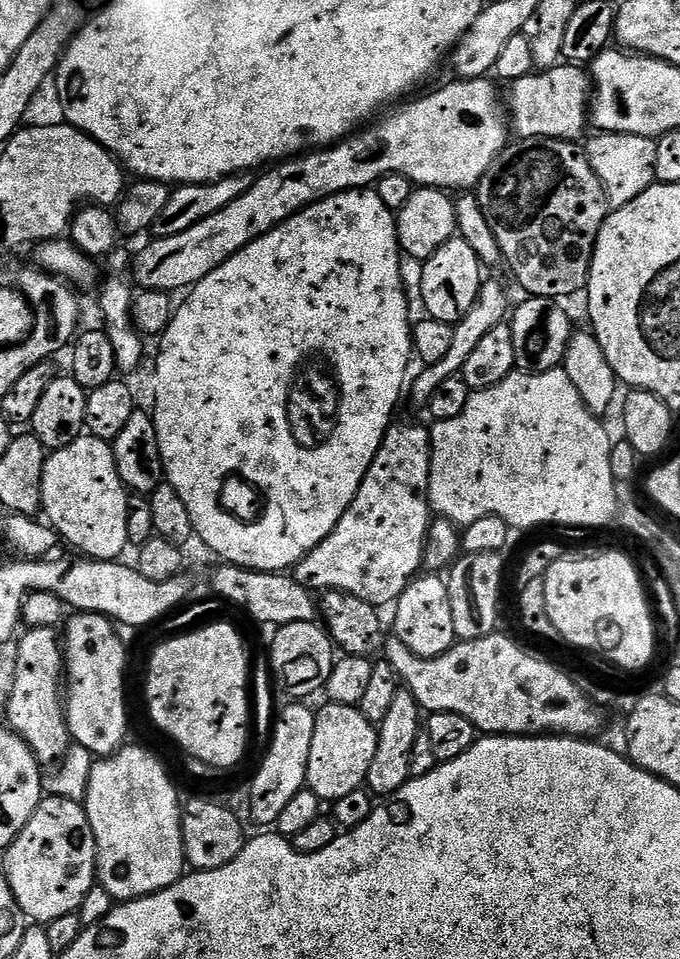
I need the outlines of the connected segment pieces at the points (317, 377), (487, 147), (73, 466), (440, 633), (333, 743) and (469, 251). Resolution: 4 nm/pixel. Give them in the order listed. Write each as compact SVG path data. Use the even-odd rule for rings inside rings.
M319 350L300 356L300 360L296 360L296 368L292 368L292 376L288 376L288 388L284 391L284 424L292 444L296 444L300 452L320 452L320 448L328 448L328 444L336 440L336 432L340 432L340 419L343 416L344 384L340 384L336 364L332 364L332 359Z
M453 79L451 83L421 100L401 103L397 107L401 108L385 120L377 119L361 127L339 144L269 167L260 174L265 176L257 175L250 190L242 198L234 198L226 210L202 218L202 222L190 226L190 230L182 230L182 234L153 239L153 244L137 254L131 279L149 292L176 294L179 288L191 289L210 270L222 266L226 258L238 254L238 250L303 208L339 192L371 189L376 181L390 174L402 174L402 178L410 178L413 185L422 188L475 189L490 162L510 143L510 124L501 93L500 96L496 93L497 85L491 79Z
M82 434L70 446L55 449L44 461L40 482L43 515L48 515L47 523L85 557L93 560L123 557L124 548L129 547L126 530L129 499L129 491L116 473L112 446L107 440Z
M420 574L406 586L394 605L396 617L392 620L391 631L398 639L423 660L443 655L457 643L454 630L454 614L450 611L448 581L440 574Z
M331 702L325 705L316 712L306 787L322 802L331 802L365 787L374 750L378 750L378 728L362 718L359 707Z
M447 240L429 260L423 261L420 272L420 300L431 319L456 325L476 305L482 283L480 256L465 240Z

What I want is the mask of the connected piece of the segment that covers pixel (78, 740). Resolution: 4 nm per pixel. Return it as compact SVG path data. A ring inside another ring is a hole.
M93 612L69 615L63 628L64 717L69 737L77 745L85 747L93 757L113 756L125 747L127 740L124 739L128 736L128 700L124 697L124 667L128 664L128 656L124 653L126 644L119 640L113 621Z

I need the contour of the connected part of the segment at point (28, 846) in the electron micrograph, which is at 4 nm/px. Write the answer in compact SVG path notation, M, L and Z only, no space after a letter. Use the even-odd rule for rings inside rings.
M49 795L3 853L2 870L25 917L46 926L62 914L79 913L86 894L97 883L96 839L83 803Z

